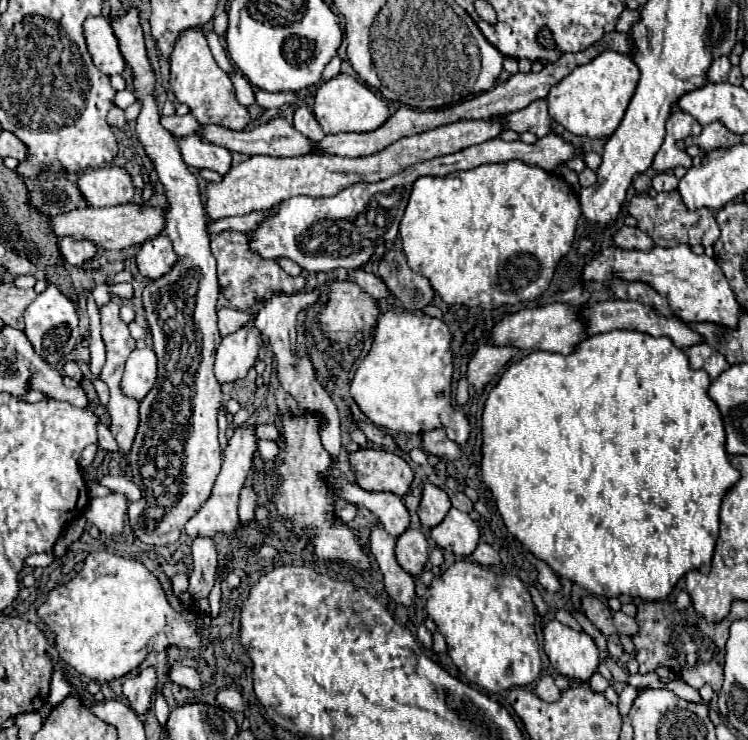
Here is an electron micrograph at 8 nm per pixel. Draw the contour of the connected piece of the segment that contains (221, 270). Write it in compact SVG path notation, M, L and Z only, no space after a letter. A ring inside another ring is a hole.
M225 231L215 235L211 239L211 253L215 255L215 261L217 261L217 277L221 283L221 293L239 311L247 311L261 301L265 303L267 299L271 299L271 295L275 295L275 291L283 291L291 295L305 287L305 279L301 275L291 277L279 267L279 263L265 261L259 255L251 253L245 233Z

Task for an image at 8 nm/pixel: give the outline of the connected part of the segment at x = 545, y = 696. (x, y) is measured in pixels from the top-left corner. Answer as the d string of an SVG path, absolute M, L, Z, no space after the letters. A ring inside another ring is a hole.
M543 675L543 677L539 679L539 683L537 683L537 687L535 687L535 693L537 693L543 701L547 701L547 703L557 701L559 695L561 695L561 691L557 689L557 685L555 685L555 681L553 681L551 675Z

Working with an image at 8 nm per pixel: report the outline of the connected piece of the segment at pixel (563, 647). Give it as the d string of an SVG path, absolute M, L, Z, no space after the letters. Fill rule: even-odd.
M551 619L543 627L545 653L557 673L589 681L599 665L599 651L593 639L587 633L579 633L567 625L561 625L557 619Z

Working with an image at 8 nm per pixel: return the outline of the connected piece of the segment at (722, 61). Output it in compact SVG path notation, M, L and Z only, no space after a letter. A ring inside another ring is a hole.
M719 57L711 63L709 71L707 71L707 79L709 83L725 83L727 81L727 75L729 75L729 69L731 69L731 63L727 57Z

